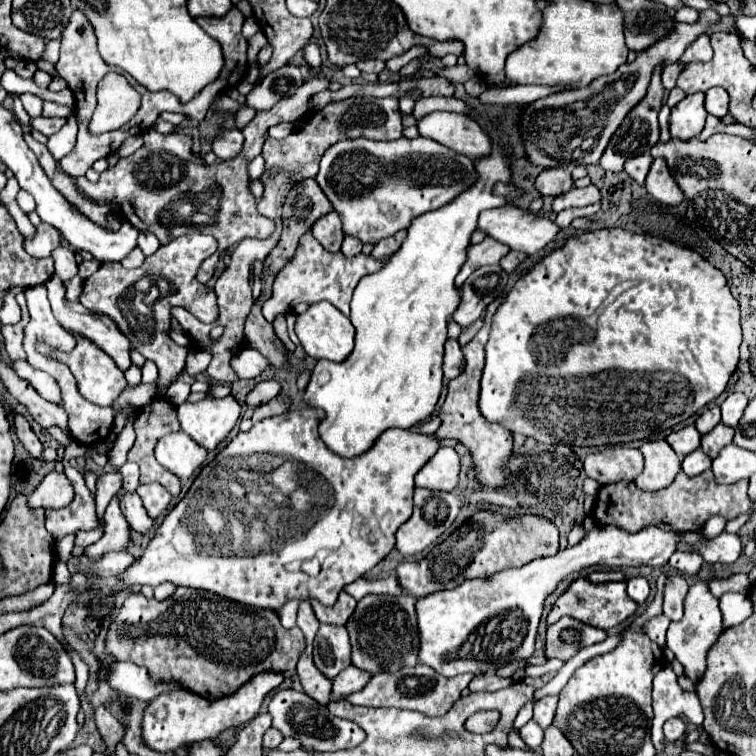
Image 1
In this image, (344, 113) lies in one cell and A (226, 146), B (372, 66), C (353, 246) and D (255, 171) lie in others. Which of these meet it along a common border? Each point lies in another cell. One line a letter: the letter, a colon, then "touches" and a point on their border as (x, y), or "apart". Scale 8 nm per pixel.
A: apart
B: apart
C: apart
D: touches (265, 166)

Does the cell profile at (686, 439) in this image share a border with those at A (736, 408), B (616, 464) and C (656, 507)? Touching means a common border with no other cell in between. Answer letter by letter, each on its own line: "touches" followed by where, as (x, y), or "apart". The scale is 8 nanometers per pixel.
A: apart
B: apart
C: apart

